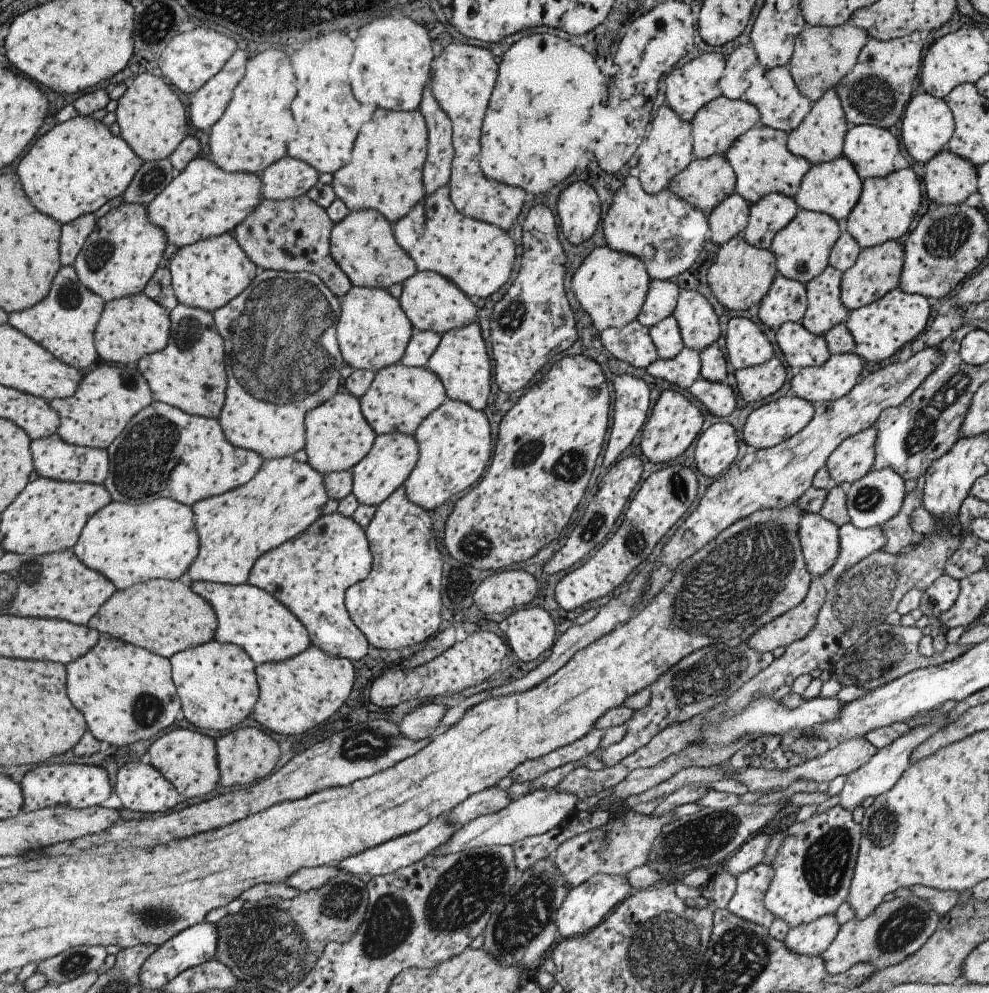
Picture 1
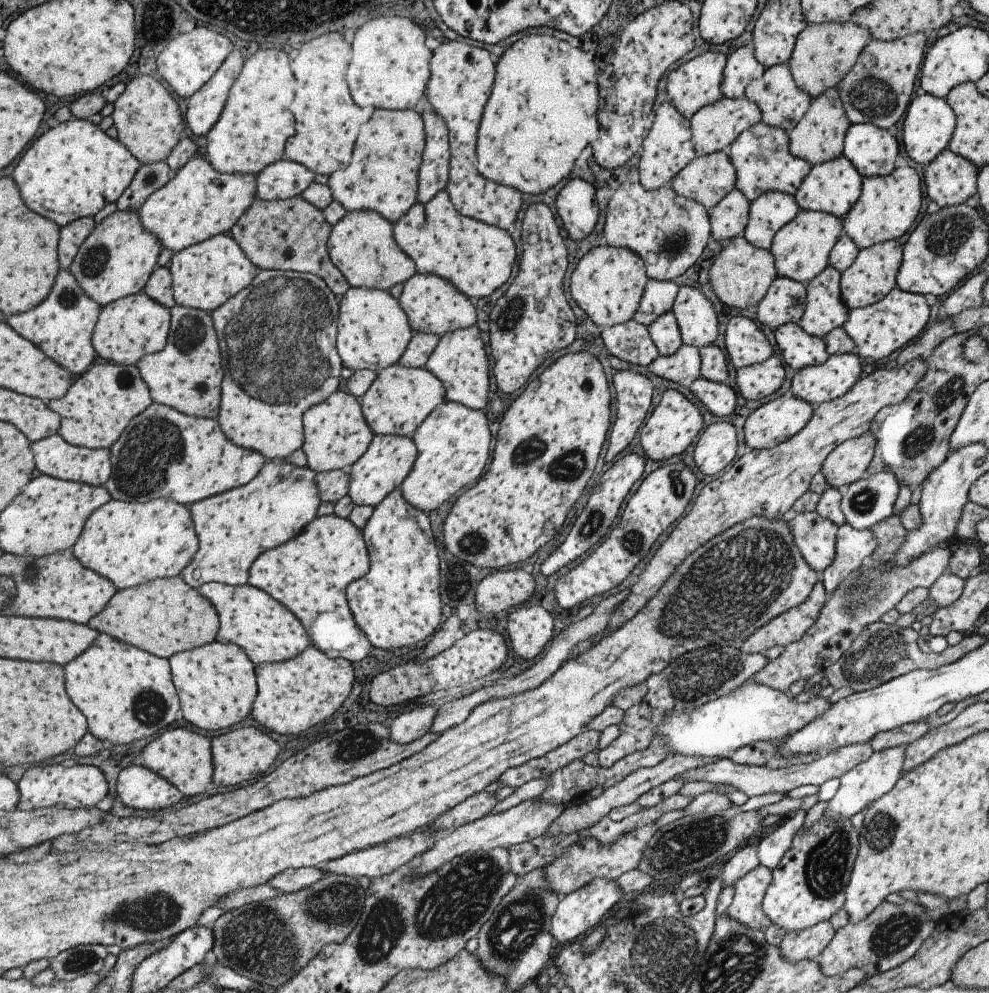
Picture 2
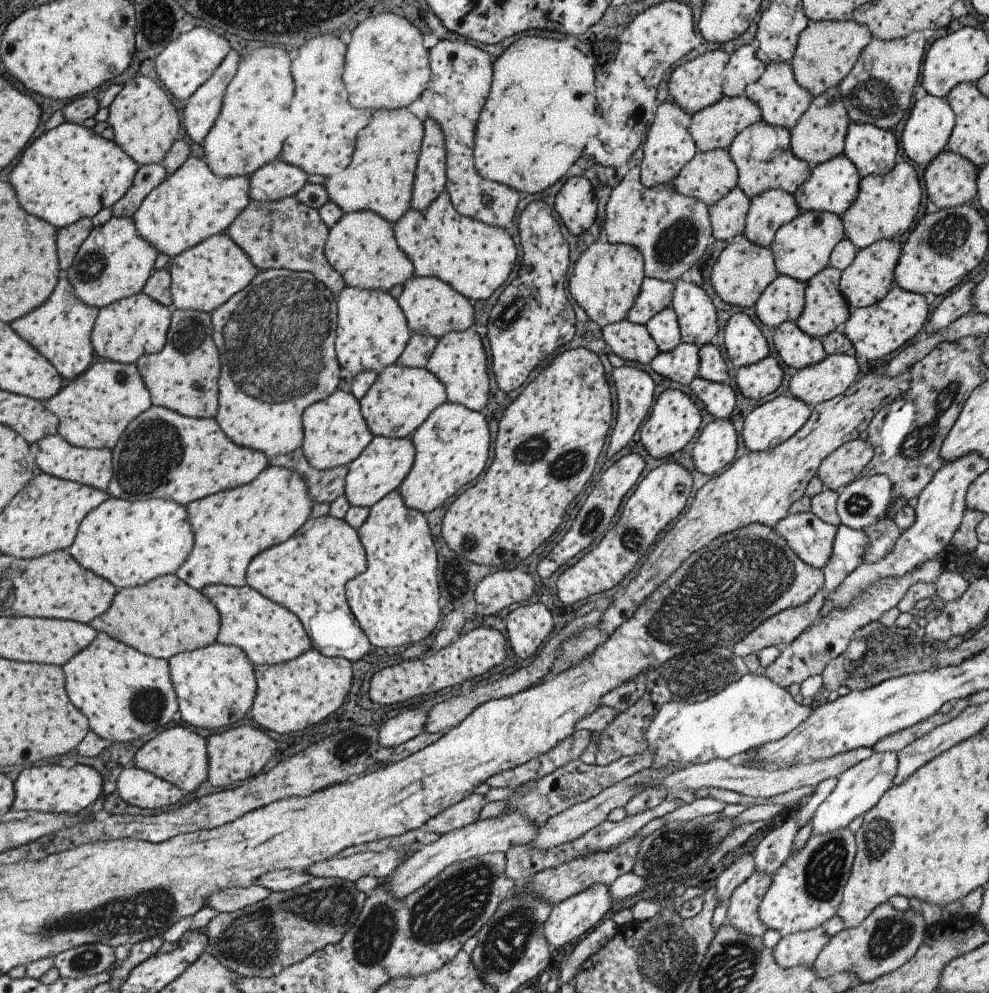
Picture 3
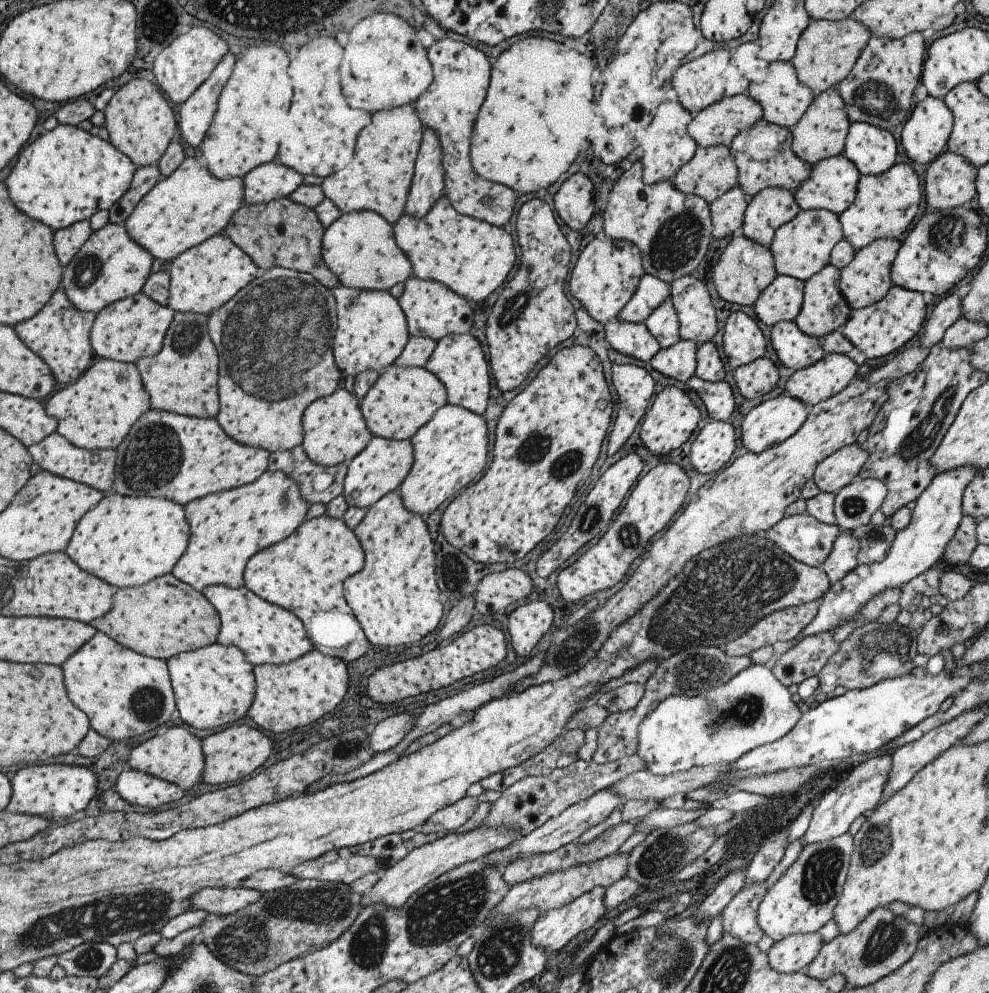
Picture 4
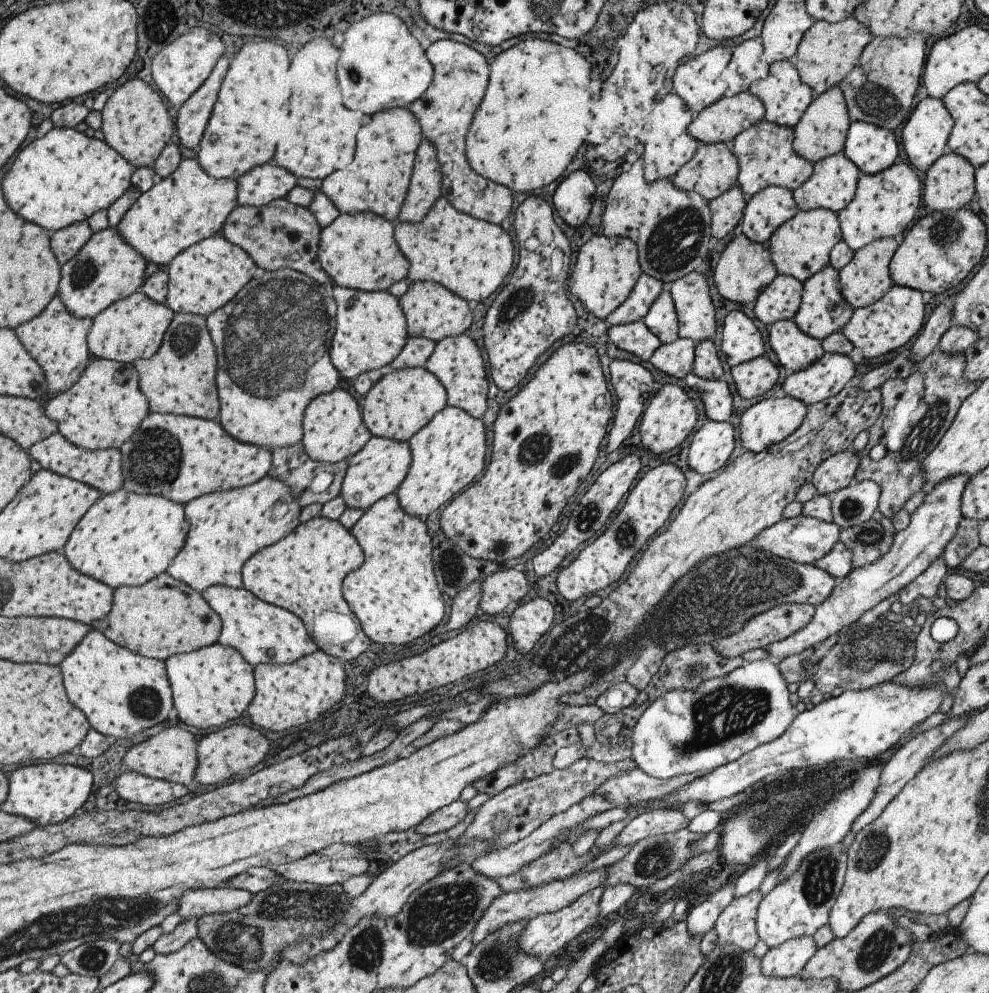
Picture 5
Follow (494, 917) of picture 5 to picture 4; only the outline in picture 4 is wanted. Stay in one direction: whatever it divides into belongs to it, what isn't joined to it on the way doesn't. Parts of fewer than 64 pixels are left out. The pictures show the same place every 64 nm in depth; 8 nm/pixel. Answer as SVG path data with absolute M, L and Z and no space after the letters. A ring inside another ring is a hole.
M631 852L615 855L608 855L594 862L579 864L559 870L546 873L539 877L531 878L526 882L516 883L506 893L506 896L500 901L500 904L491 912L489 918L485 921L484 928L496 915L509 915L525 908L539 908L541 912L548 912L550 909L557 909L569 902L575 901L581 894L592 890L595 886L601 886L607 889L611 884L620 880L627 874L629 865L629 856Z

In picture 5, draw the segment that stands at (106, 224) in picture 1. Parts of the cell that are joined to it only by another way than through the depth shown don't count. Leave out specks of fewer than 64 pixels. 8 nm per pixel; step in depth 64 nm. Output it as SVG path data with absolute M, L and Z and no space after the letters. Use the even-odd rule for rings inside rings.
M108 227L92 233L88 242L74 258L61 265L61 279L57 294L69 313L77 317L94 318L114 301L128 298L145 282L148 261L130 246L117 228Z

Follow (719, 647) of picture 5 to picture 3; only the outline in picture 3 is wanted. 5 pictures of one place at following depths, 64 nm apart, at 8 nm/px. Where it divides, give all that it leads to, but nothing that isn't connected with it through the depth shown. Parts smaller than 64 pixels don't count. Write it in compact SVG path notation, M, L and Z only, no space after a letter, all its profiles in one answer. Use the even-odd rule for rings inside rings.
M824 589L816 592L813 596L800 606L786 609L768 620L761 621L757 626L745 635L738 644L730 648L736 656L756 655L756 652L768 648L768 646L778 646L781 642L790 644L794 642L810 625L818 619L818 614L822 610L826 592Z

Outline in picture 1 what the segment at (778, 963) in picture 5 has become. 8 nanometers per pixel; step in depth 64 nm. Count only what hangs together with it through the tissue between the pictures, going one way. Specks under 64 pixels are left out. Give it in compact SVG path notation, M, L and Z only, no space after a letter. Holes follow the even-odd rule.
M828 914L810 924L802 924L790 929L788 936L784 939L784 944L788 950L792 950L792 954L821 956L832 944L840 928L835 914Z

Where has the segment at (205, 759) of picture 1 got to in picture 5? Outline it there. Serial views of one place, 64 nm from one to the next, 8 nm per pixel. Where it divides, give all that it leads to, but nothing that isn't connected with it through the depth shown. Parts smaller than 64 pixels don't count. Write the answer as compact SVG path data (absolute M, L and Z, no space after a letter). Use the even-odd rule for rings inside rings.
M178 726L166 727L160 734L132 746L126 752L123 769L136 774L144 774L148 778L164 778L169 782L191 786L195 782L196 768L198 768L198 756L196 756L196 742L194 736Z

